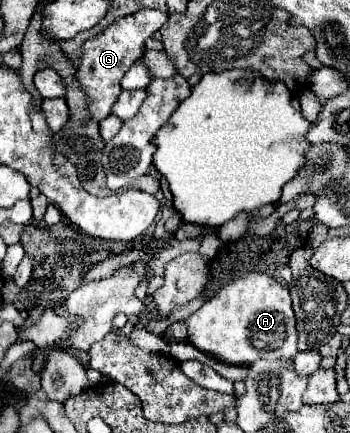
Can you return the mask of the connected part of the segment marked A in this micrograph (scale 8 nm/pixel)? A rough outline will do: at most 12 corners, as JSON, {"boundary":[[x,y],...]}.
{"boundary":[[250,272],[186,318],[226,364],[296,356],[288,288]]}

